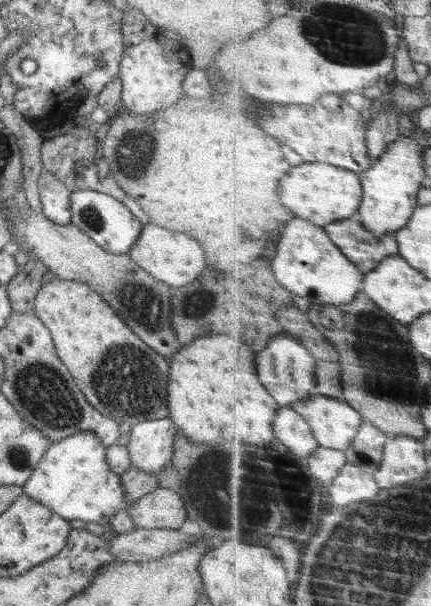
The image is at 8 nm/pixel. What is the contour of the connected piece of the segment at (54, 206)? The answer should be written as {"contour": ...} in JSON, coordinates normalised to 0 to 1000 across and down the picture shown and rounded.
{"contour":[[[114,282],[90,289],[86,299],[97,333],[97,351],[132,370],[153,371],[165,363],[162,314]]]}

